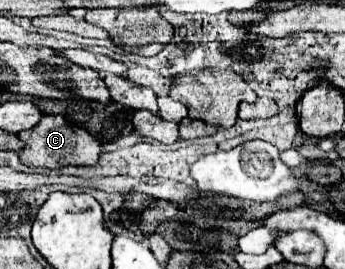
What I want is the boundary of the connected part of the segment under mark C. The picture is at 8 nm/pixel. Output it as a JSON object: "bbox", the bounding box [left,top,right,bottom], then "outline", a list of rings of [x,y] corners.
{"bbox":[19,114,101,168],"outline":[[[45,114],[39,124],[27,132],[19,134],[25,142],[25,148],[19,152],[19,160],[27,166],[37,168],[61,168],[61,166],[95,166],[101,156],[101,142],[93,140],[93,136],[83,126],[69,124],[65,116],[59,114]]]}

